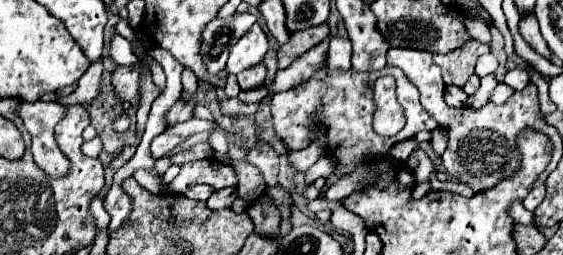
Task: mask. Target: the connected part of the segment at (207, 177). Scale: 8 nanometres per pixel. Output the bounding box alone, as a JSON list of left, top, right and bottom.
[170,159,238,193]

